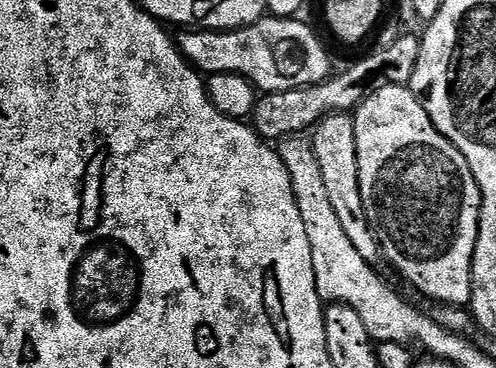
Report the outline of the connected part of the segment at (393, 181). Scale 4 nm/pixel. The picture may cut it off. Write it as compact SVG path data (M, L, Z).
M387 85L376 93L371 93L354 111L354 135L358 151L358 179L362 187L362 203L366 207L368 222L372 224L377 237L380 238L380 252L385 262L393 265L418 292L429 297L432 303L441 305L467 306L472 300L472 260L476 250L476 240L480 230L480 188L458 147L446 140L434 127L430 115L422 107L422 103L412 94L408 85Z

